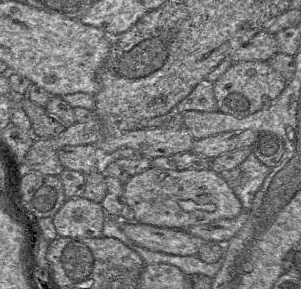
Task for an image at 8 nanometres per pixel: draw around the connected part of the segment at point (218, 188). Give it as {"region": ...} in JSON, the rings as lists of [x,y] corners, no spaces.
{"region":[[[150,167],[130,177],[124,185],[124,198],[134,212],[135,222],[184,231],[192,226],[232,219],[243,212],[239,198],[221,174],[211,168],[167,170]]]}

